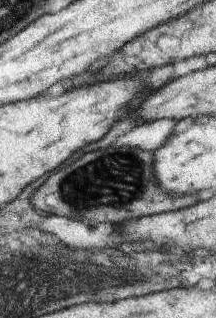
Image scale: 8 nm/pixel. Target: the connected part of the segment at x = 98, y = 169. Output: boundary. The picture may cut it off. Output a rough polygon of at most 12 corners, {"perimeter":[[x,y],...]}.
{"perimeter":[[100,149],[56,169],[36,211],[120,221],[188,207],[152,157]]}

